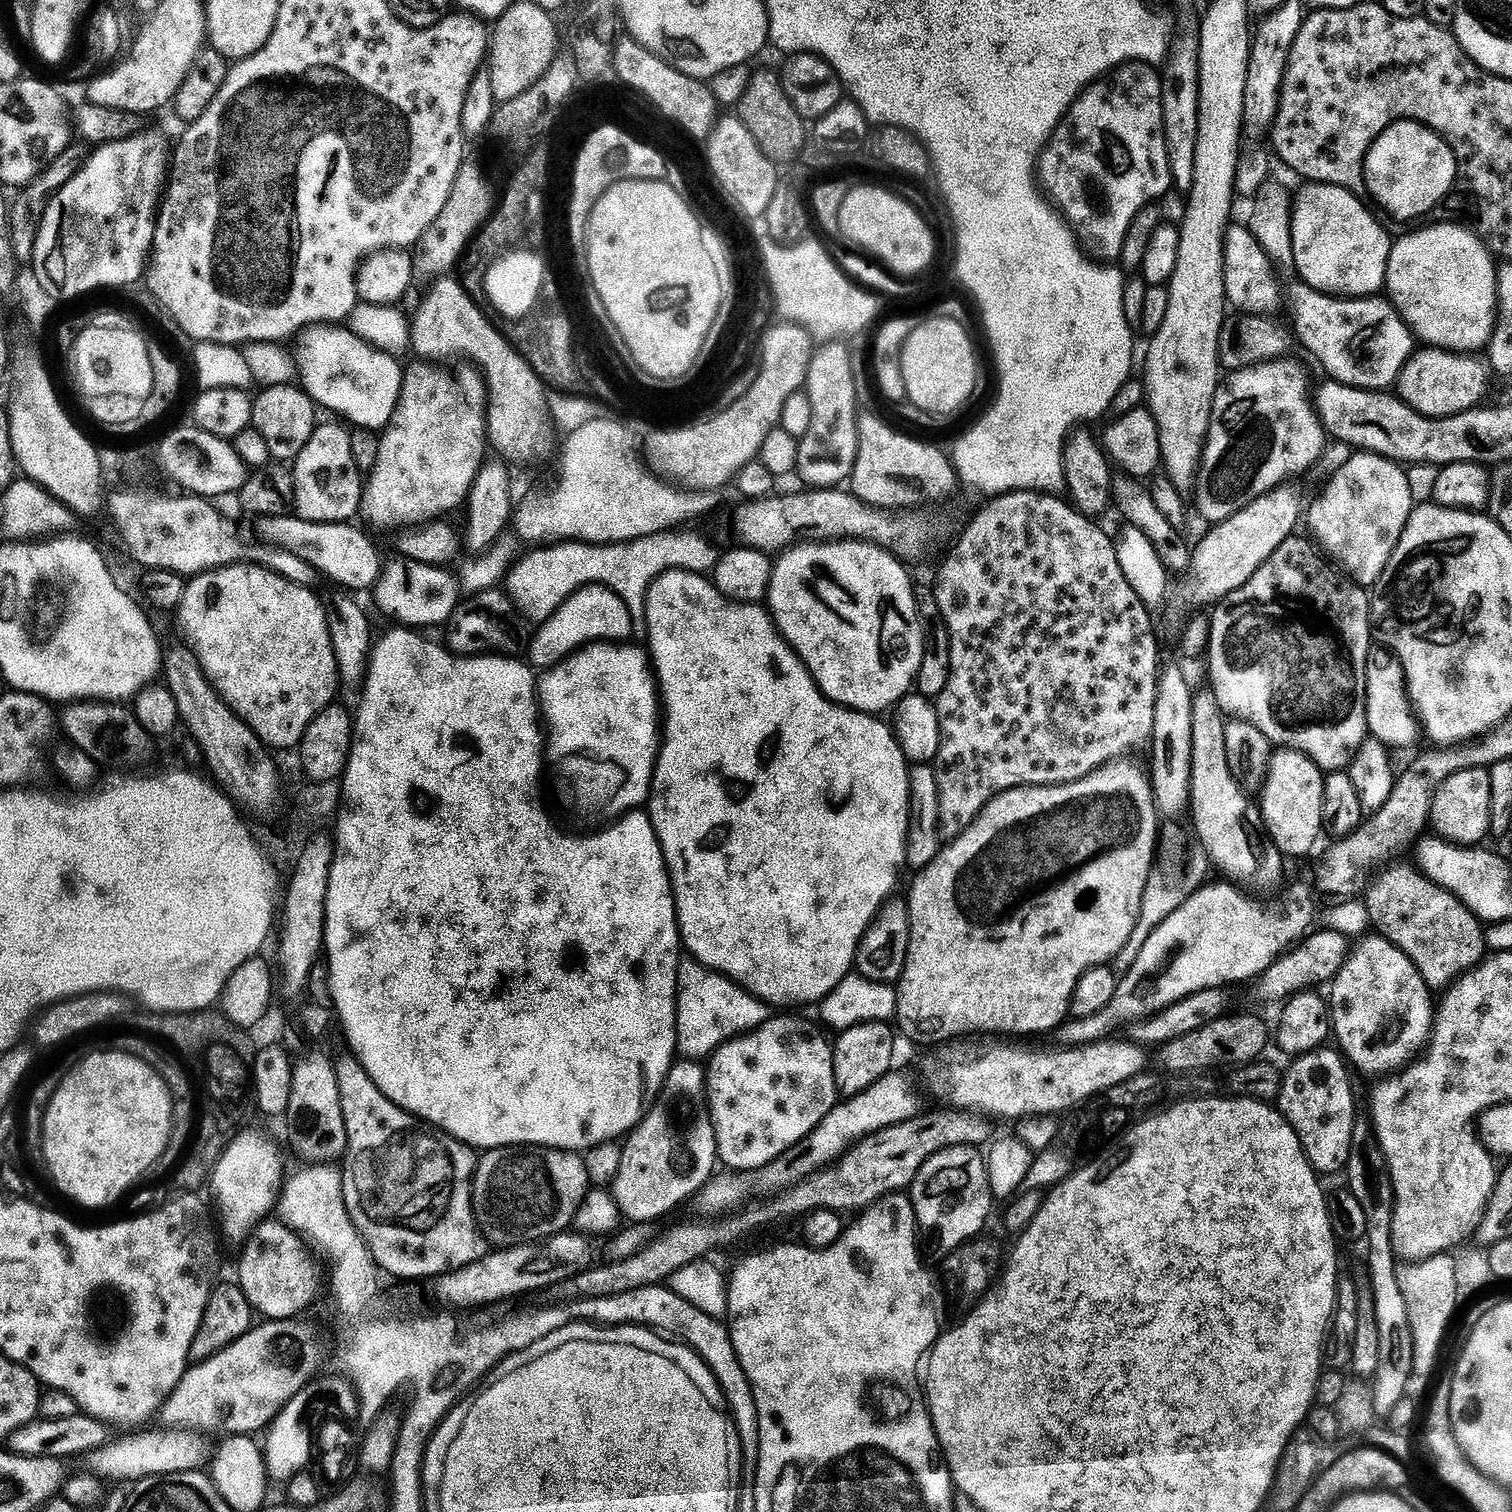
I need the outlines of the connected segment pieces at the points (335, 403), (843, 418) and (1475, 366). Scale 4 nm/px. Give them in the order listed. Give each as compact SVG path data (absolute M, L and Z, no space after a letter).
M316 326L304 338L304 345L298 353L298 376L300 380L304 379L304 391L321 409L329 408L345 416L340 418L349 425L377 430L387 428L392 423L392 416L400 404L400 392L404 389L405 369L400 368L401 361L368 344L344 326Z
M828 342L824 348L815 353L808 367L806 381L806 395L812 403L812 431L807 436L799 437L800 441L800 467L798 476L805 480L805 485L816 490L828 490L833 486L849 479L852 475L852 467L856 464L856 455L860 445L860 434L856 427L856 380L852 377L852 356L844 342Z
M1431 346L1425 347L1423 350L1417 351L1411 356L1407 366L1400 372L1398 395L1405 404L1409 404L1411 408L1416 412L1421 412L1423 416L1429 416L1434 420L1445 420L1448 416L1457 416L1485 403L1484 395L1488 392L1490 372L1483 359L1480 361L1476 360L1480 358L1472 354L1445 352L1442 348Z

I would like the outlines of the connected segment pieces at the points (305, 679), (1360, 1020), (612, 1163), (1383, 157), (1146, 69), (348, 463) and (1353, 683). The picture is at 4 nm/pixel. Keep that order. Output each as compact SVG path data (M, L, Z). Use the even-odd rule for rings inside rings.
M237 562L226 568L218 568L214 572L202 572L199 576L191 577L187 581L187 585L188 590L180 603L178 617L180 616L181 622L184 623L184 632L188 635L189 640L187 643L196 653L196 658L200 661L200 667L207 674L208 680L216 687L217 694L234 710L234 714L238 714L238 718L242 718L242 722L246 722L246 726L250 726L250 730L254 730L256 737L269 749L295 749L304 739L310 722L314 722L316 715L337 699L336 688L338 689L340 684L340 671L336 668L336 651L332 645L333 629L328 628L330 616L322 600L322 605L320 605L320 600L311 592L313 590L311 587L290 582L270 568L249 566L244 562Z
M1372 934L1357 948L1355 945L1342 970L1331 981L1331 988L1330 1015L1335 1043L1362 1071L1388 1074L1391 1068L1401 1069L1427 1045L1434 1023L1433 993L1414 962L1383 936Z
M687 1058L673 1063L653 1100L656 1101L653 1104L651 1101L640 1123L627 1137L624 1152L617 1141L607 1140L583 1153L589 1185L610 1186L621 1217L638 1224L660 1220L683 1200L691 1201L718 1168L716 1127L712 1121L712 1109L708 1107L705 1069Z
M1396 120L1372 143L1364 160L1367 193L1398 220L1414 220L1432 211L1453 191L1456 155L1436 132L1414 120Z
M1133 62L1111 73L1107 78L1097 80L1095 84L1085 88L1084 93L1073 102L1072 109L1066 117L1066 122L1062 122L1057 126L1055 132L1052 133L1052 139L1049 140L1044 151L1040 153L1038 180L1046 193L1047 199L1055 205L1059 215L1070 225L1077 241L1082 245L1083 251L1097 261L1116 262L1123 257L1124 243L1136 215L1148 204L1159 201L1161 199L1159 196L1166 195L1168 187L1172 184L1172 160L1168 157L1168 151L1170 151L1170 145L1164 133L1163 79L1161 73L1155 67Z
M317 423L310 442L294 461L294 482L296 483L295 515L301 521L316 524L343 524L352 522L361 511L365 481L360 481L362 469L358 463L358 453L352 445L352 436L343 423Z
M1300 534L1292 535L1289 540L1282 542L1282 546L1278 546L1278 550L1274 550L1274 554L1270 554L1268 561L1255 572L1250 582L1246 582L1217 603L1220 605L1210 612L1211 631L1206 636L1208 639L1206 663L1211 690L1217 695L1223 713L1232 718L1249 720L1251 724L1258 726L1258 730L1262 730L1264 736L1276 736L1276 745L1279 740L1300 740L1298 751L1308 755L1311 760L1320 765L1321 769L1344 770L1352 763L1352 757L1356 755L1360 745L1369 735L1366 718L1366 666L1368 654L1374 647L1370 619L1372 605L1369 593L1343 571L1333 567L1318 551L1317 545L1311 539L1308 540L1303 540ZM1328 736L1332 736L1332 748L1324 744Z

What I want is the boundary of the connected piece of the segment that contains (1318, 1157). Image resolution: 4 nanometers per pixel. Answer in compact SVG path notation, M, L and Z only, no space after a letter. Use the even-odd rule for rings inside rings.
M1332 1046L1297 1056L1289 1064L1292 1065L1288 1073L1279 1081L1278 1111L1288 1119L1294 1134L1298 1134L1308 1161L1317 1173L1343 1173L1354 1151L1352 1135L1358 1121L1356 1096L1348 1077L1349 1065Z

